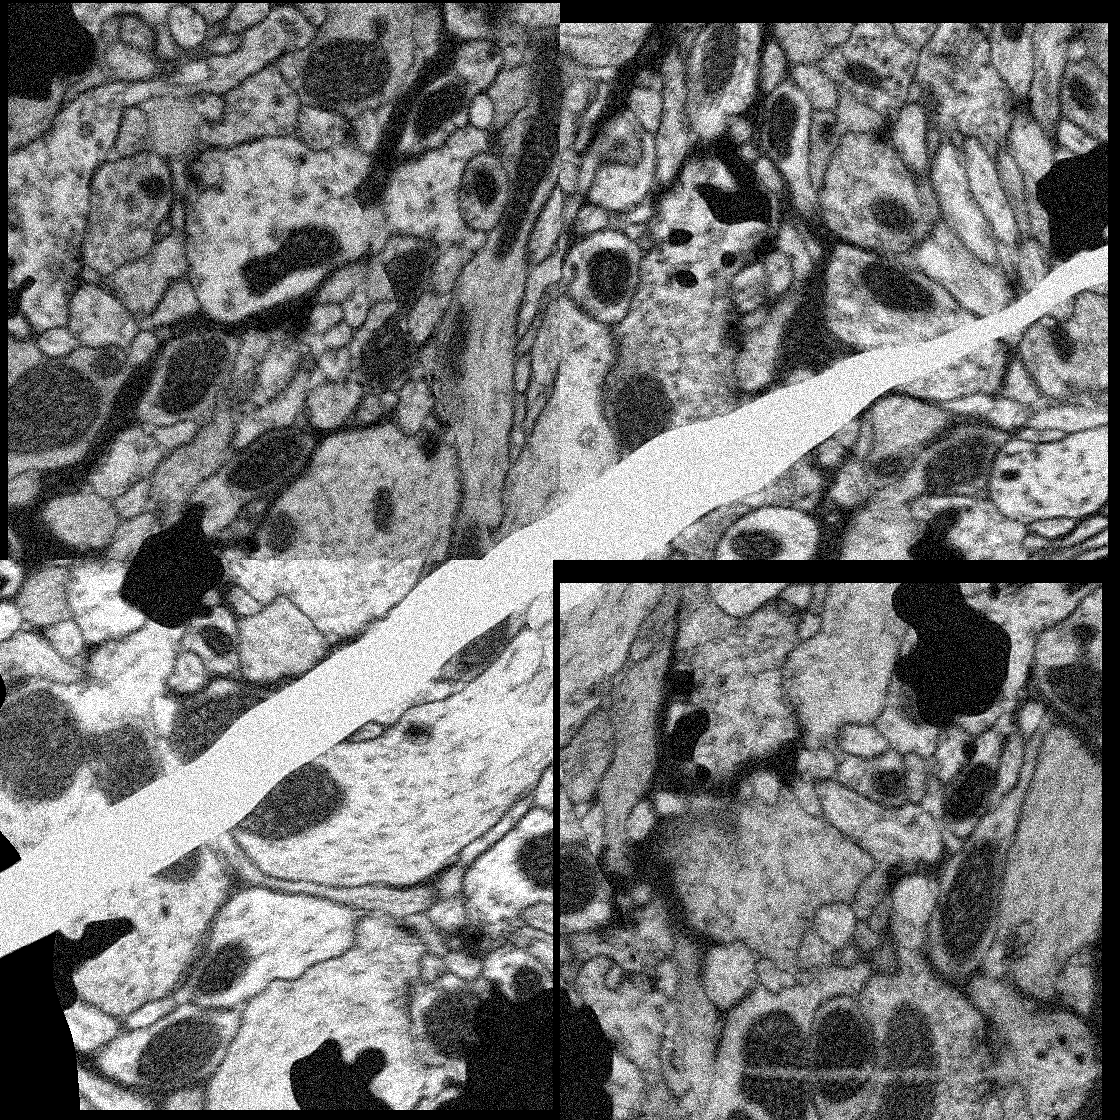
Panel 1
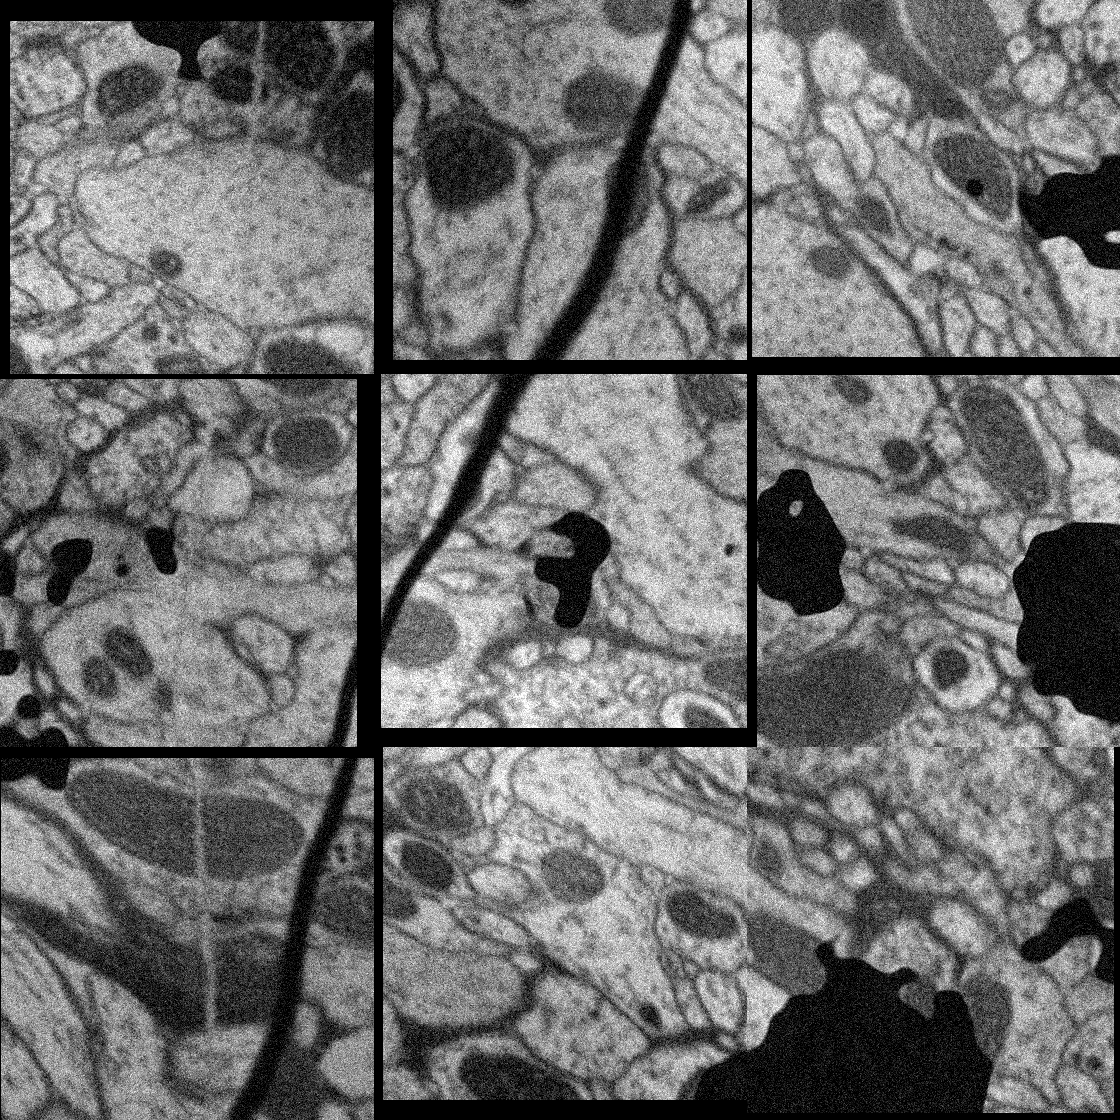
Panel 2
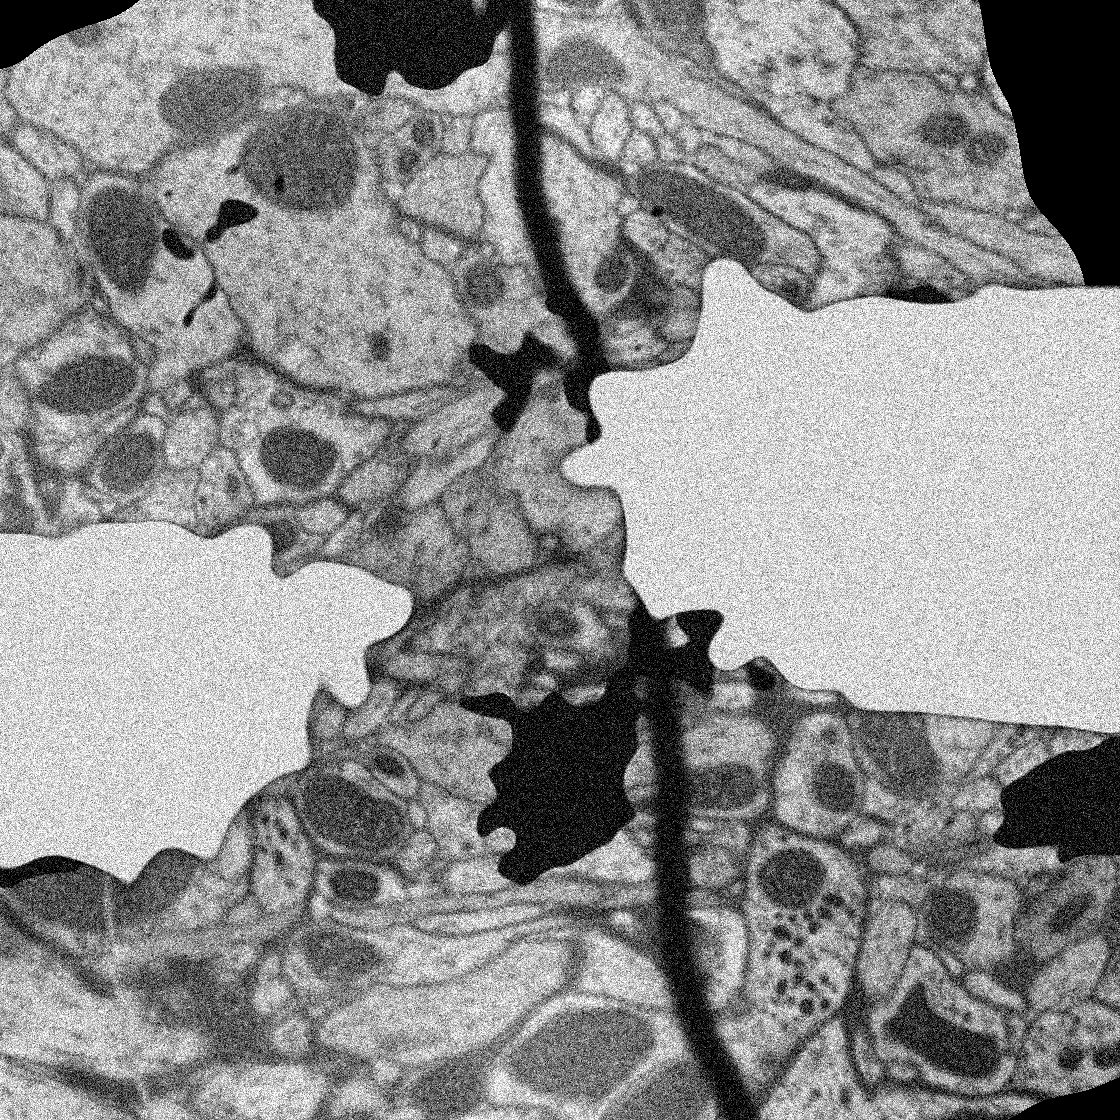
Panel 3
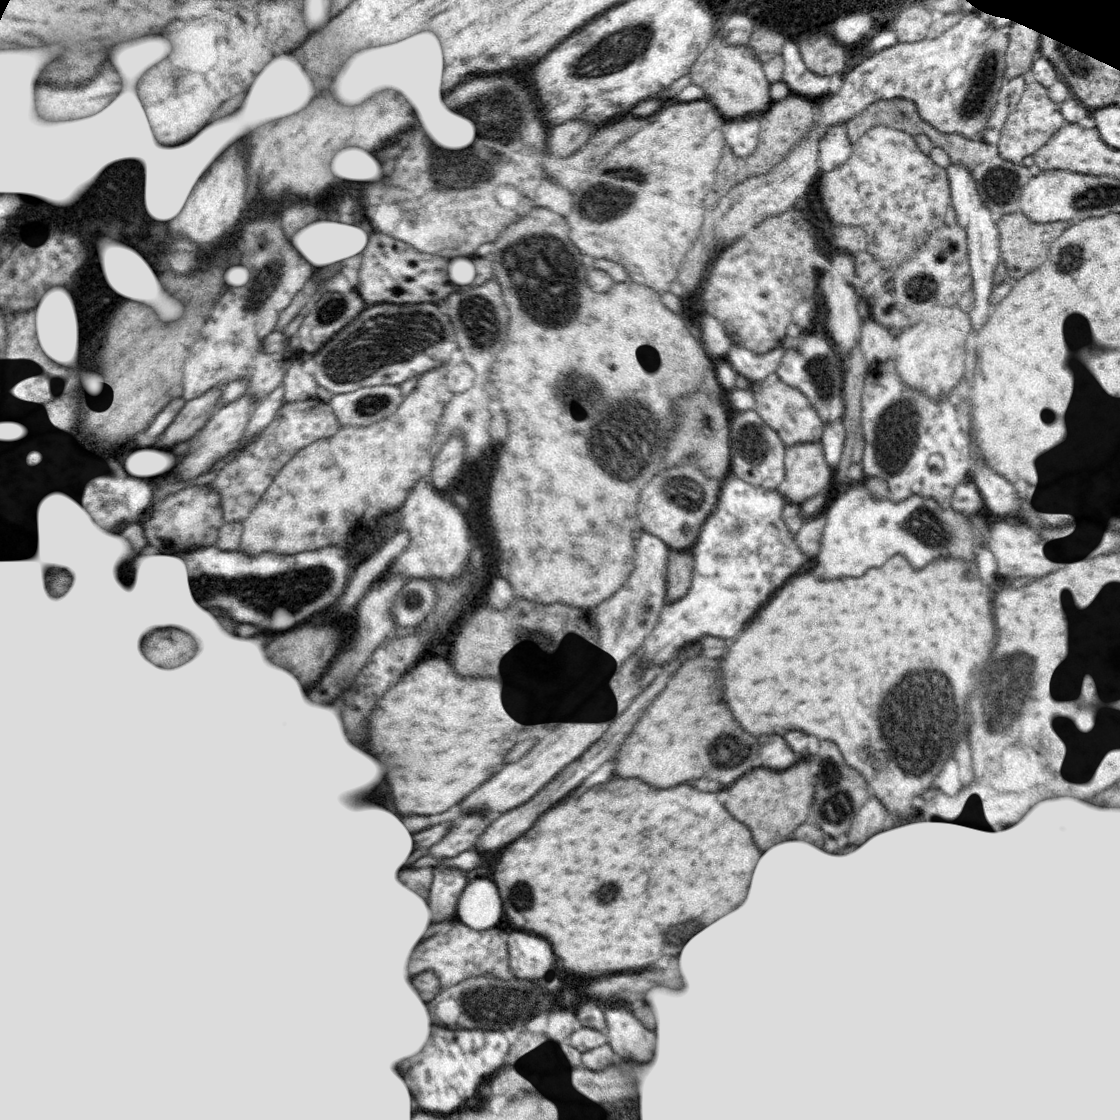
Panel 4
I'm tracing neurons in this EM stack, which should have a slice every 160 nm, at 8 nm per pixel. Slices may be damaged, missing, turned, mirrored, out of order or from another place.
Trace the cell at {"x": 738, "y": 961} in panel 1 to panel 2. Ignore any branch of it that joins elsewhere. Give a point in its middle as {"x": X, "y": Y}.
{"x": 272, "y": 648}

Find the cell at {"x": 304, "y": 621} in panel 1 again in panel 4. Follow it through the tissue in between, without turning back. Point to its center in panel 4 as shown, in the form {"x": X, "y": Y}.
{"x": 776, "y": 805}

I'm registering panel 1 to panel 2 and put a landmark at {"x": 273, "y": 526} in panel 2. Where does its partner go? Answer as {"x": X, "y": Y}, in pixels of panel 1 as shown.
{"x": 619, "y": 1029}

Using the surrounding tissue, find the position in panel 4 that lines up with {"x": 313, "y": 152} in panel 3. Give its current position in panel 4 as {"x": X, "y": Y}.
{"x": 903, "y": 725}

